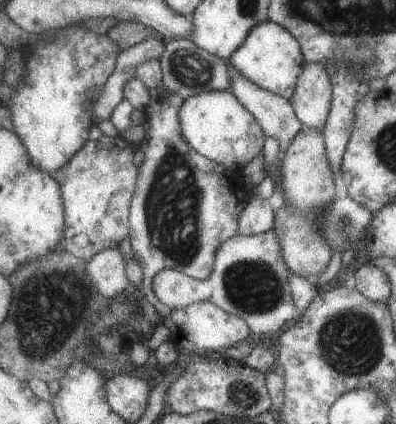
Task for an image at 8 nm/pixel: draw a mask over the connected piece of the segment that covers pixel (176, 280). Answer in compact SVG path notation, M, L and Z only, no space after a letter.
M273 230L253 236L245 236L240 233L232 236L220 246L216 257L215 271L208 279L196 279L174 268L162 269L160 273L156 273L152 287L154 287L157 300L171 308L183 308L188 304L201 301L214 302L227 312L243 317L254 335L268 340L270 334L278 333L284 325L288 325L290 321L297 322L302 317L302 311L296 307L296 303L292 299L292 289L290 289L290 275L294 275L294 273L285 260L281 241Z

